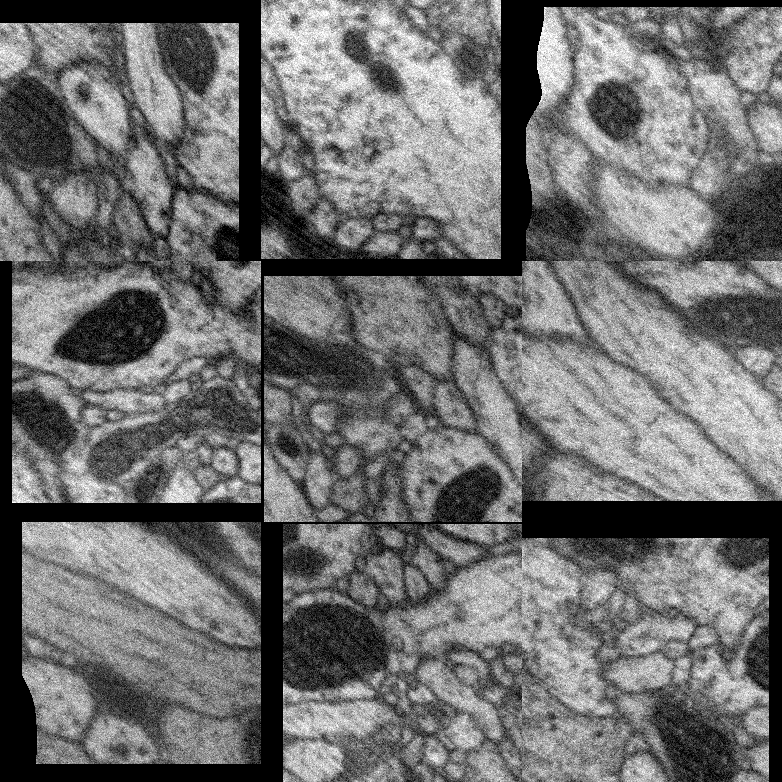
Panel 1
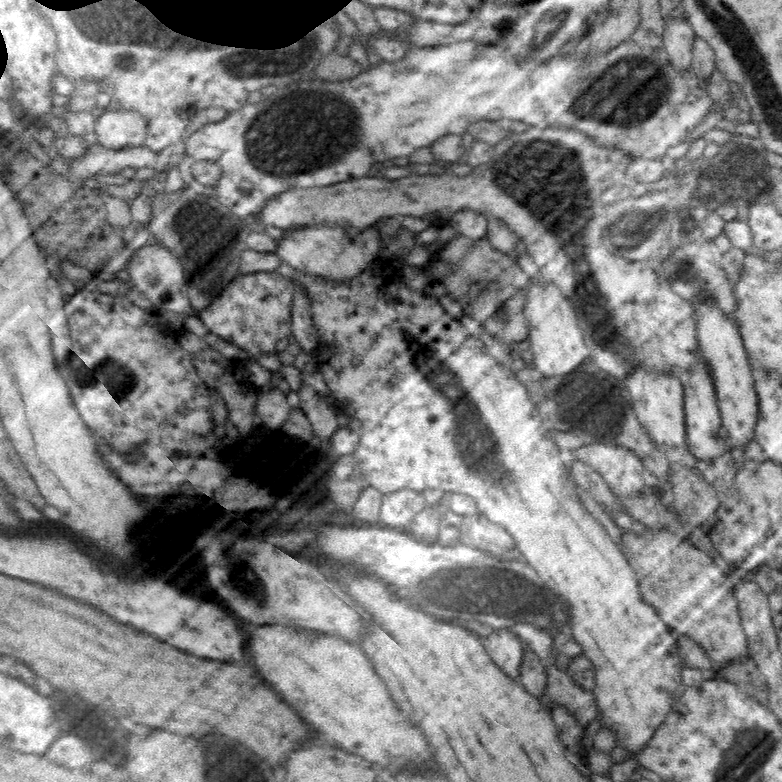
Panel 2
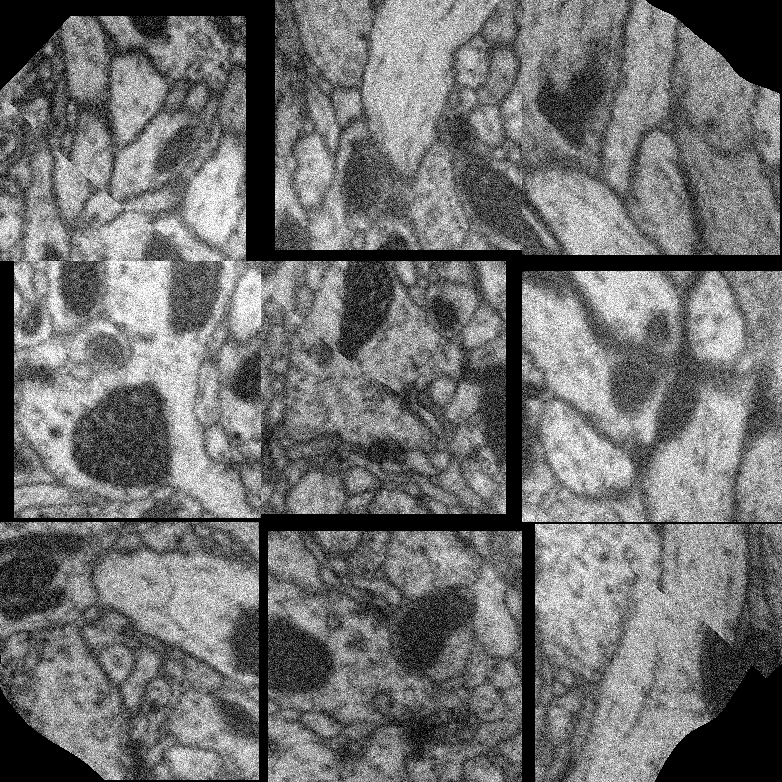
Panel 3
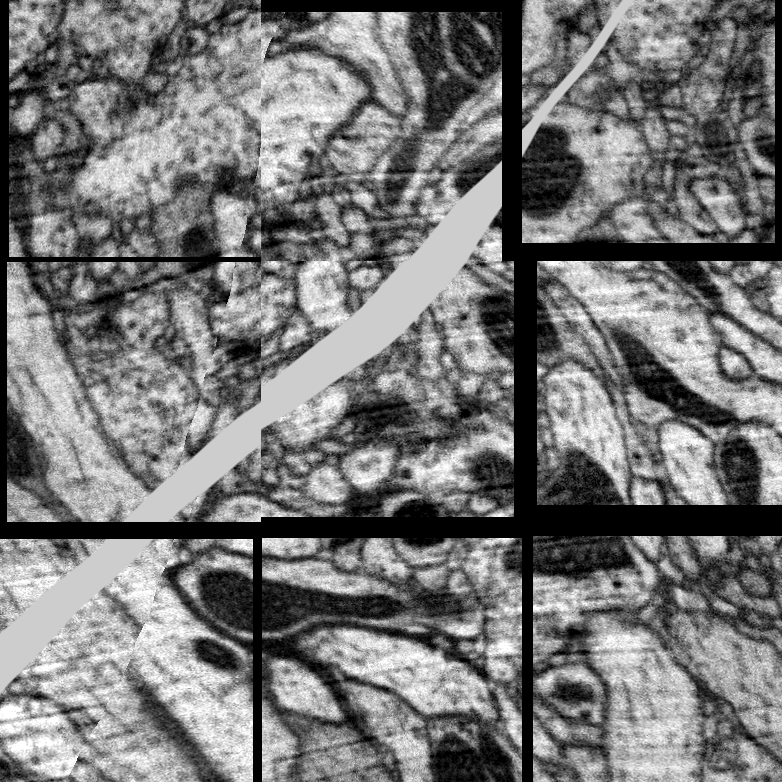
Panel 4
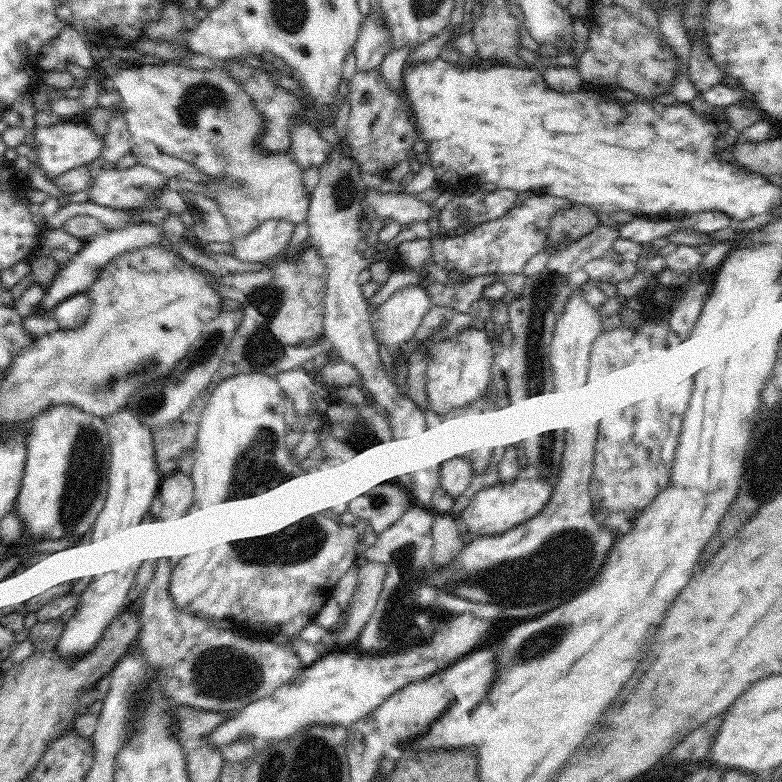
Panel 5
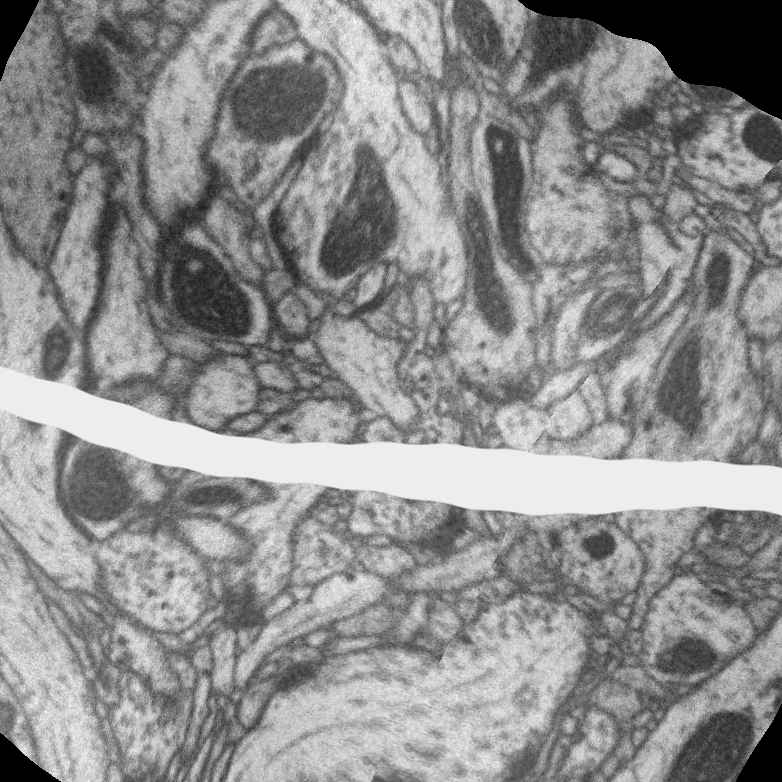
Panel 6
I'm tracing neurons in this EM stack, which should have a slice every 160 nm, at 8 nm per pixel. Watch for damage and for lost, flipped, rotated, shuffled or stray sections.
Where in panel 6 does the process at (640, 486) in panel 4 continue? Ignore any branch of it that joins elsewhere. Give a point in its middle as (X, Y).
(420, 114)

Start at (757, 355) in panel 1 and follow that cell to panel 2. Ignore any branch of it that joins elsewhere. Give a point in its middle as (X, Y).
(504, 649)

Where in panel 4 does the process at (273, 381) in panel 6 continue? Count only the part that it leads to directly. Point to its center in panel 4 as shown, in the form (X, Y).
(323, 486)

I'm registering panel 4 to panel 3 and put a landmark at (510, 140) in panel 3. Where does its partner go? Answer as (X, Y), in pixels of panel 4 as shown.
(484, 657)

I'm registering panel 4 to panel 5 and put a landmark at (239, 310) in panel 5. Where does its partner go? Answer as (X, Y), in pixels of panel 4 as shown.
(570, 307)

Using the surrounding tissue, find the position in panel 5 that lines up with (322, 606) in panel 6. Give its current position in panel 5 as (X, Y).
(576, 249)

